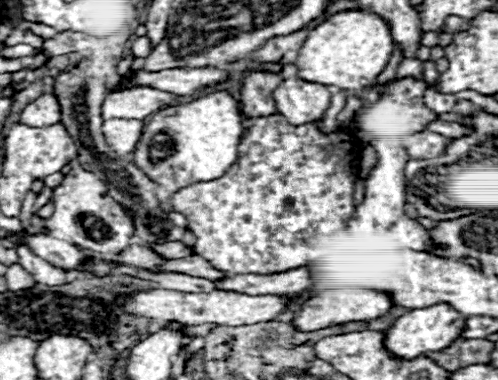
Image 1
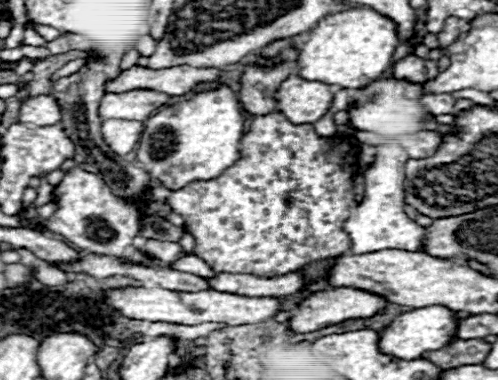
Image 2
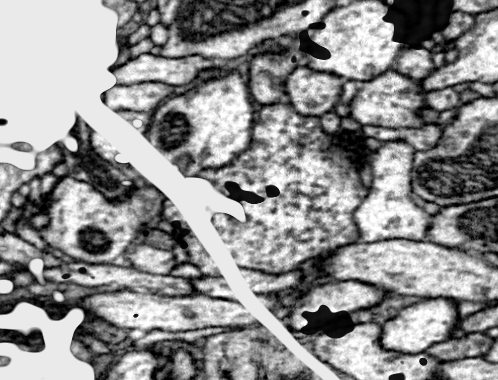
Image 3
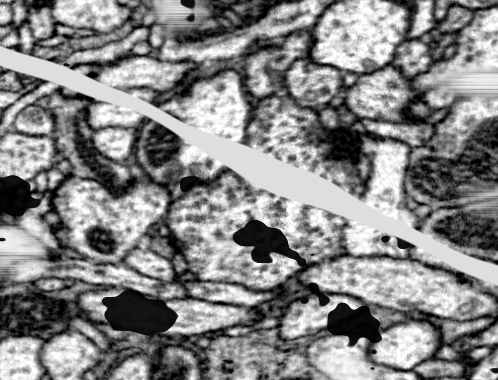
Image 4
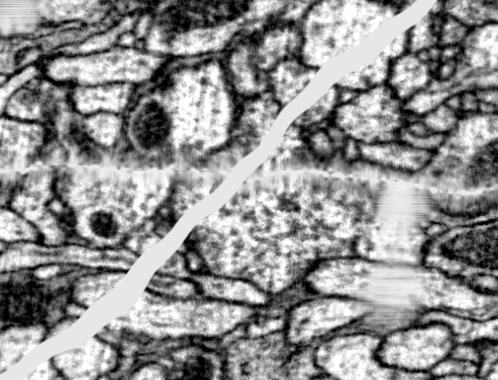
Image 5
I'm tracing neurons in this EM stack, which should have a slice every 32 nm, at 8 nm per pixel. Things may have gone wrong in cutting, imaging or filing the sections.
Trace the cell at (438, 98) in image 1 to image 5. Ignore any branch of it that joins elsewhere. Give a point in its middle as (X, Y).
(443, 120)

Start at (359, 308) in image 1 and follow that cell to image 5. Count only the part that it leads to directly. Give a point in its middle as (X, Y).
(321, 316)

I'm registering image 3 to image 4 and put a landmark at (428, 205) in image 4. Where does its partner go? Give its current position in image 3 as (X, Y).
(436, 201)

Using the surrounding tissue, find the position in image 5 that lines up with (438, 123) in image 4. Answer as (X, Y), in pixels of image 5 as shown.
(442, 146)

